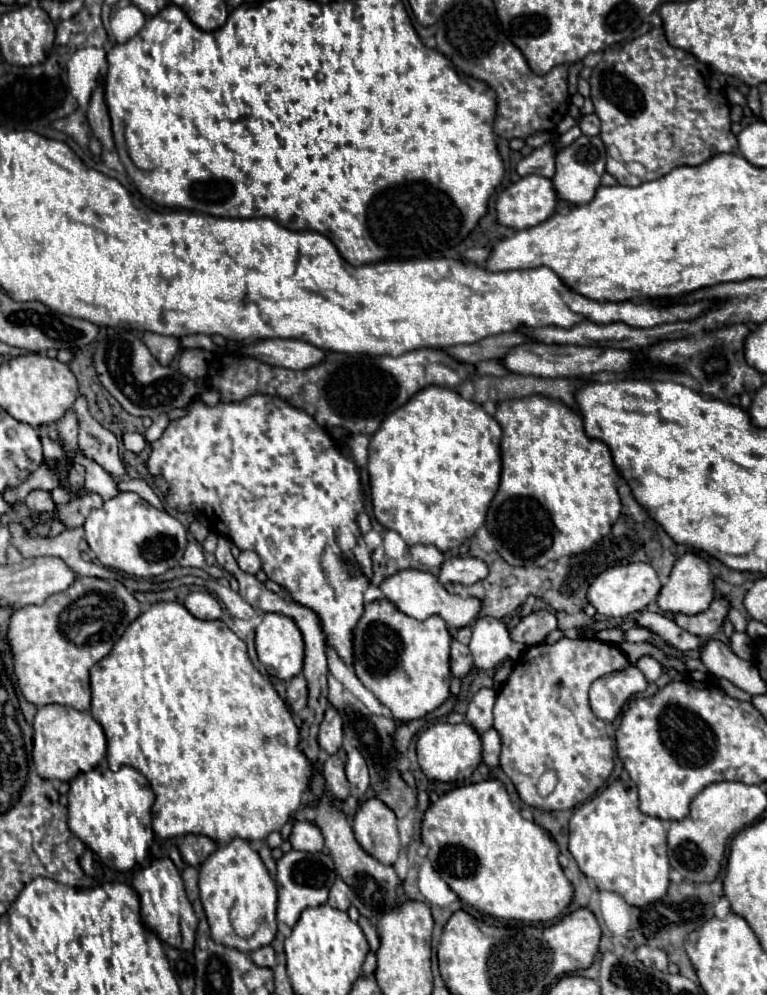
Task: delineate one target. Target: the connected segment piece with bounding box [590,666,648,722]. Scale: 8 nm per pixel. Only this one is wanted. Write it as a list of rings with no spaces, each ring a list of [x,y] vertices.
[[[630,666],[622,672],[612,672],[608,676],[602,676],[590,688],[592,712],[600,720],[614,722],[622,706],[626,704],[626,700],[634,696],[636,692],[644,692],[646,688],[648,688],[648,682],[636,666]]]

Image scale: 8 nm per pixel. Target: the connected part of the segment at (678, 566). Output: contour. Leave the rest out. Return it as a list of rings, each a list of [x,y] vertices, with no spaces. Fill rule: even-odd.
[[[684,554],[676,560],[670,580],[658,592],[656,604],[662,612],[694,616],[706,610],[714,598],[714,576],[710,566],[694,556]]]

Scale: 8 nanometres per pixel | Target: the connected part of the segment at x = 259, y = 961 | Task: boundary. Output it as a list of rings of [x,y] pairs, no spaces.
[[[264,946],[258,948],[250,954],[250,958],[254,960],[256,966],[264,966],[264,968],[274,968],[276,966],[276,956],[274,956],[274,948],[272,946]]]

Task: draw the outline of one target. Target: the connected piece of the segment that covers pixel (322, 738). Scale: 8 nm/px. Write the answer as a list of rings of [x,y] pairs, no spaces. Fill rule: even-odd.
[[[330,706],[324,714],[324,720],[320,724],[320,734],[318,734],[318,744],[322,750],[326,750],[328,754],[334,754],[340,746],[342,746],[342,716],[340,712]]]

